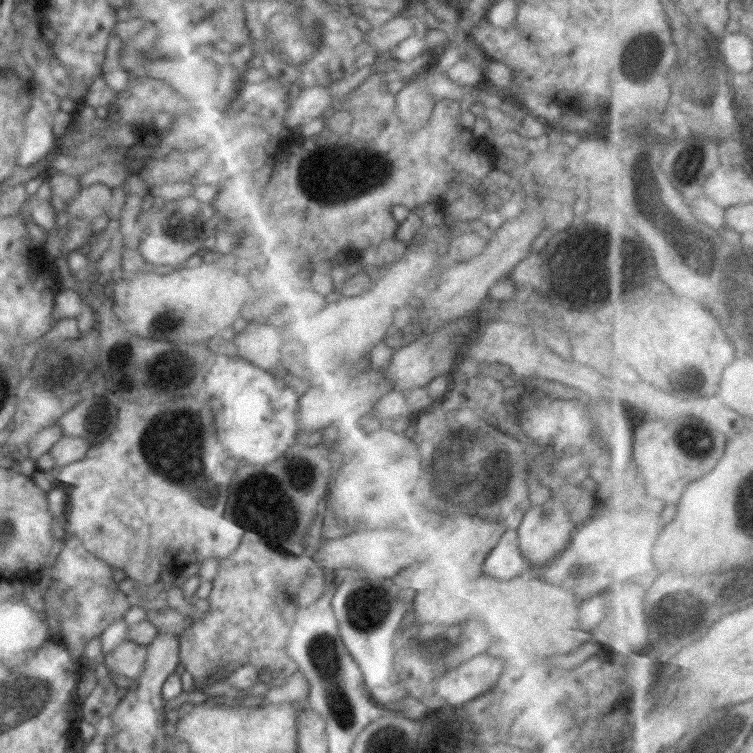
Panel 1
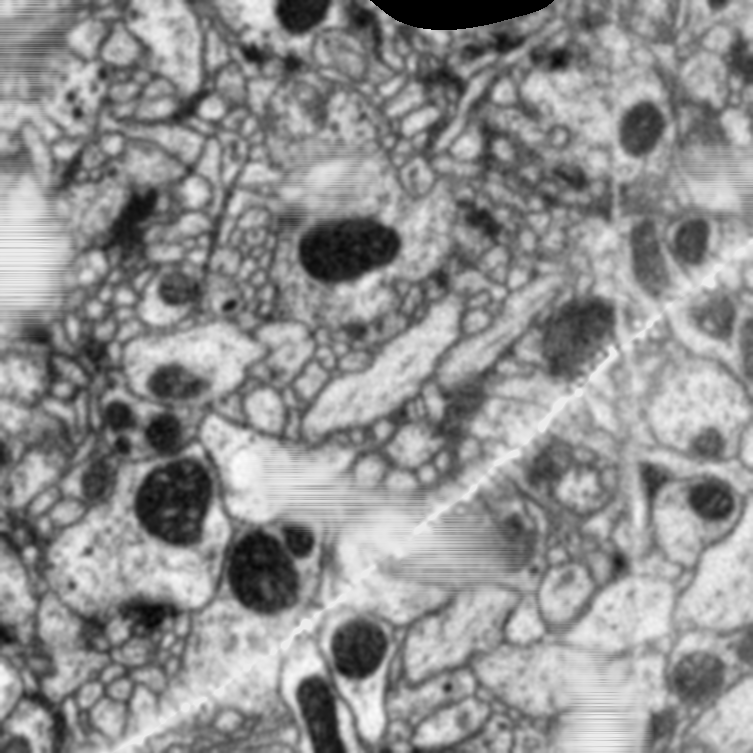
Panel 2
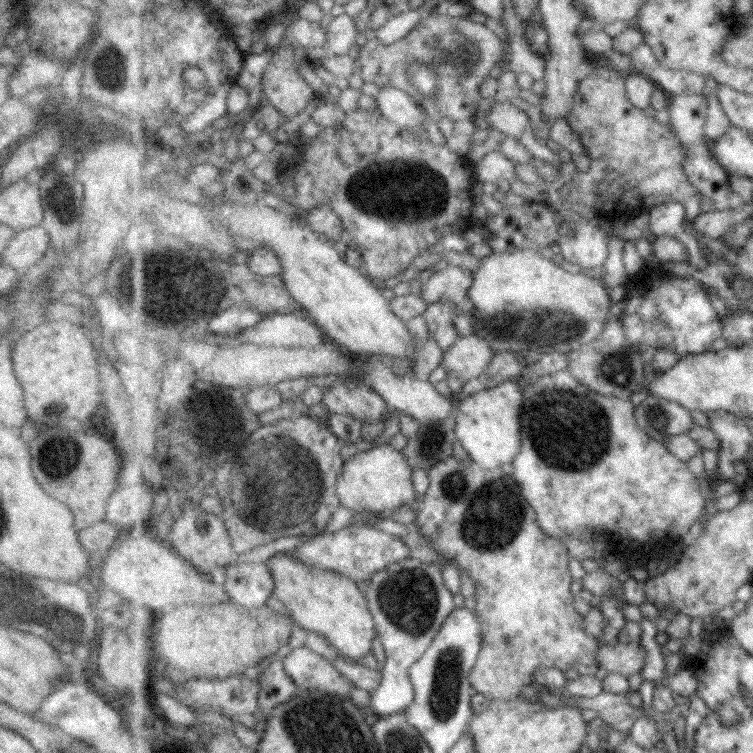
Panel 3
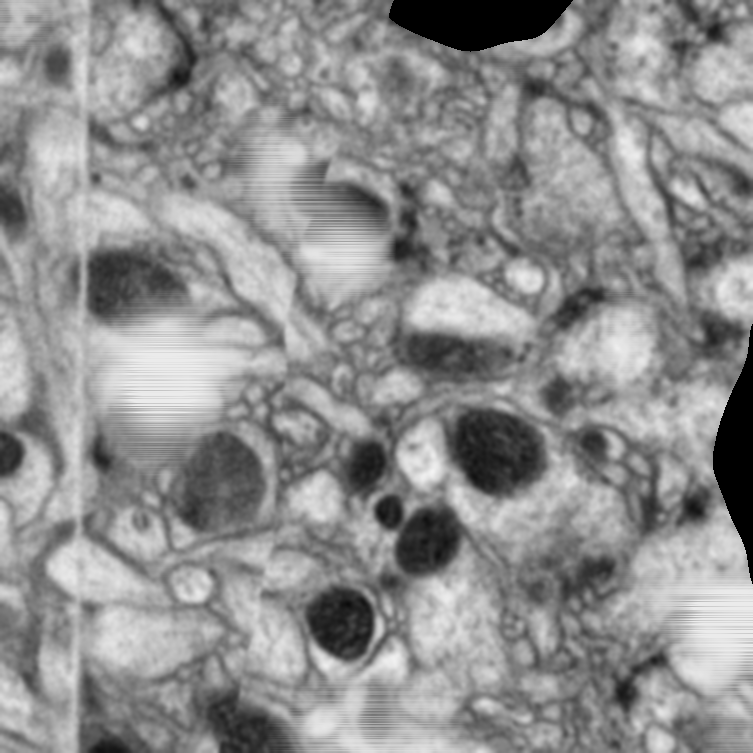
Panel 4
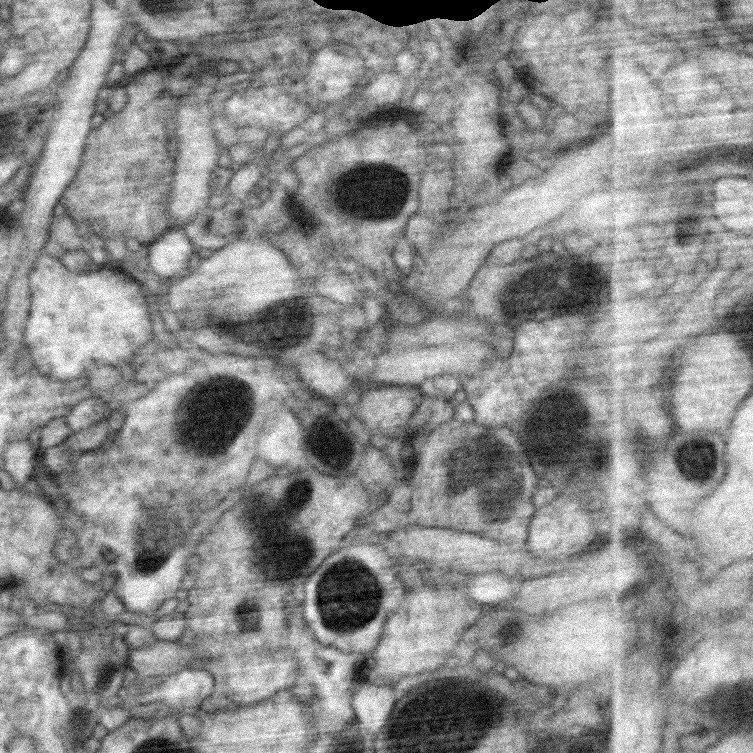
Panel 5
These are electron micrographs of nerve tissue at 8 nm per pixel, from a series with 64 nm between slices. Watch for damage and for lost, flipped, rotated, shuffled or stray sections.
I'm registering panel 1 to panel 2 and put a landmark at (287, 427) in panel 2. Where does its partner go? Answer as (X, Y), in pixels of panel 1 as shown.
(294, 364)

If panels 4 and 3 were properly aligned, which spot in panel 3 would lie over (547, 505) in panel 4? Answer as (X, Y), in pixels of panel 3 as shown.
(610, 478)

